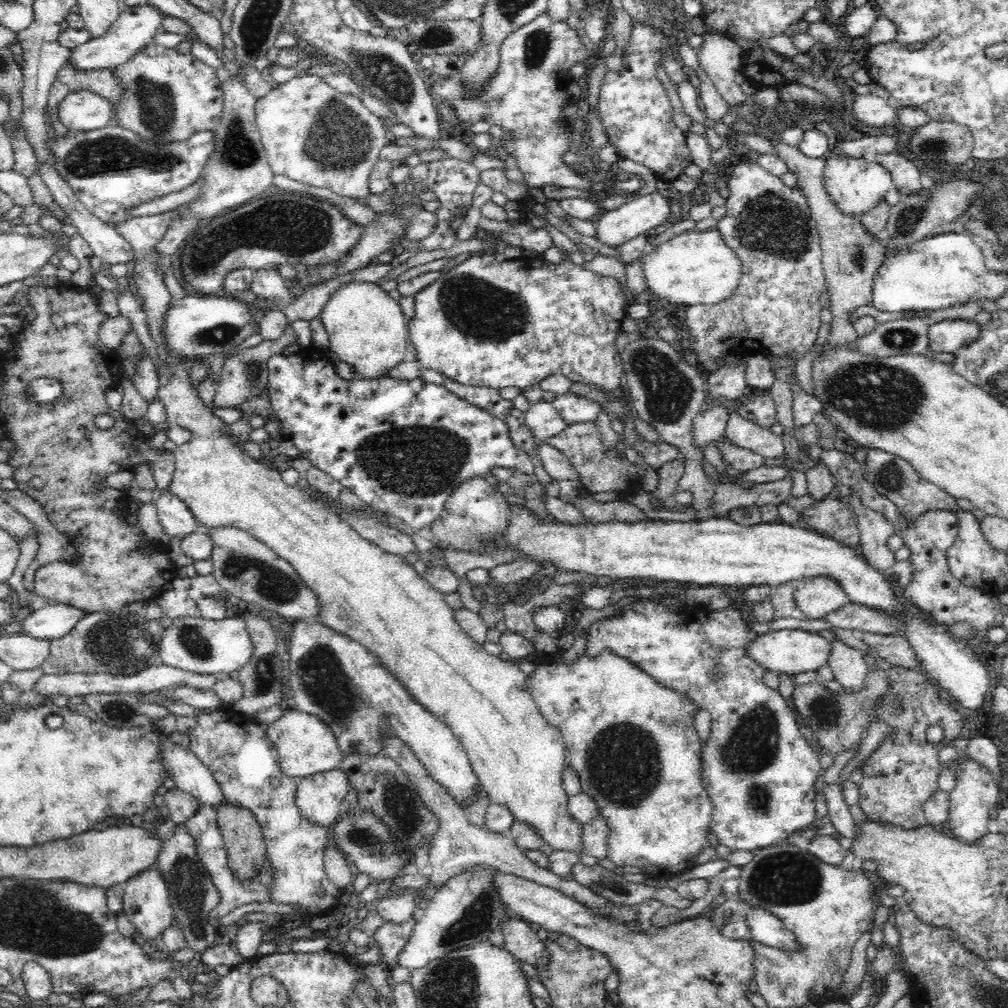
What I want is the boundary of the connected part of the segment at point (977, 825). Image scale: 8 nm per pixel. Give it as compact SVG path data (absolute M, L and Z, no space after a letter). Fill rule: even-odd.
M970 756L960 760L956 768L956 786L949 792L948 828L954 837L962 842L976 842L989 831L990 808L996 807L1000 796L998 781L986 766L972 760Z

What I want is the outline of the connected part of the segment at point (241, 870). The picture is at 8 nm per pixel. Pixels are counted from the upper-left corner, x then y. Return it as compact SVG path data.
M228 801L216 809L224 848L228 853L228 869L232 869L232 874L238 881L254 880L255 874L259 873L263 862L266 860L266 845L260 824L252 811L244 807L230 805Z

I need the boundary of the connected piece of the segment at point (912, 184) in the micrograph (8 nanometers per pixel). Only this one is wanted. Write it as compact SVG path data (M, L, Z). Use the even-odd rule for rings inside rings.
M901 152L876 155L874 160L891 172L893 186L901 192L902 196L910 196L922 190L920 169Z

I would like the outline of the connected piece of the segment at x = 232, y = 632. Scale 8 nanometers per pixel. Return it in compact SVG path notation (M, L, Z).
M179 617L165 629L159 646L159 657L164 664L180 670L206 675L235 675L251 659L254 643L248 635L244 617L221 620L201 617Z

